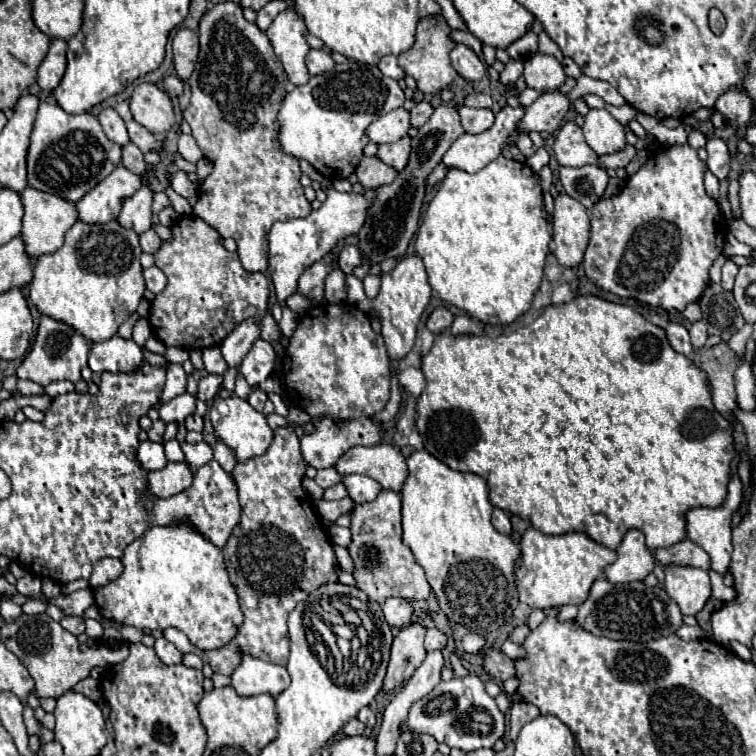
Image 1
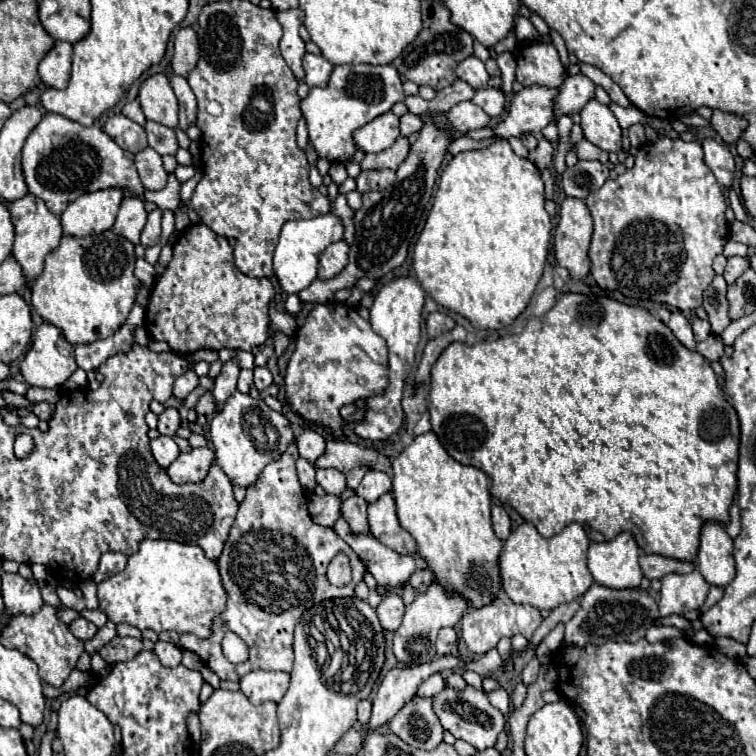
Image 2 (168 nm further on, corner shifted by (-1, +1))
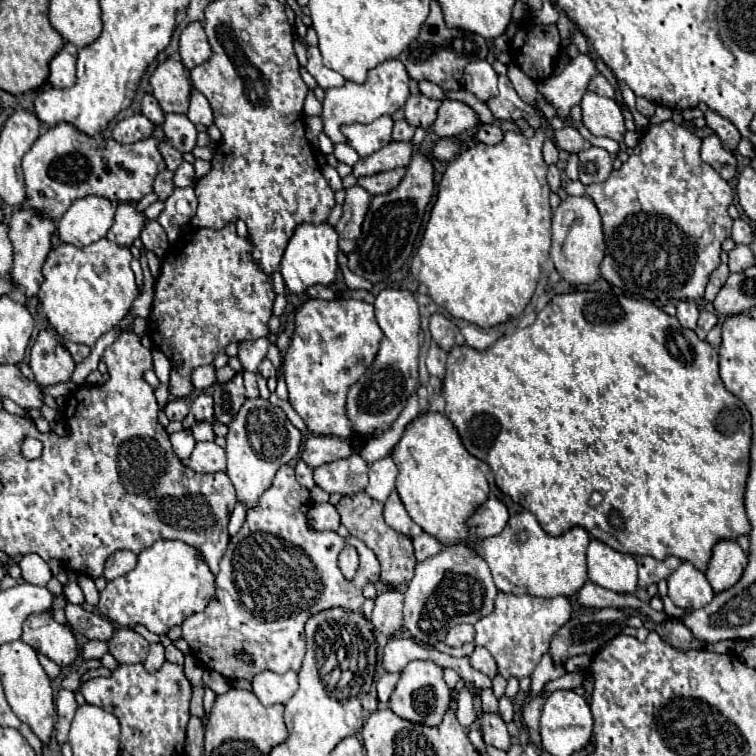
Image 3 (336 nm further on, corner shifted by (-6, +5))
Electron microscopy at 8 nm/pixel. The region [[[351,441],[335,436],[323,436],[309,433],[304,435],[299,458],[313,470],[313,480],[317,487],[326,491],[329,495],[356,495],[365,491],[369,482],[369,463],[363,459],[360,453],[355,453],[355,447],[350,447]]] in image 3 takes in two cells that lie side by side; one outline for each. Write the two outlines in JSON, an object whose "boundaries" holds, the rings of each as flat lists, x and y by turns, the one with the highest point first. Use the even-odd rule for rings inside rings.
{"boundaries":[[[309,433,304,435,301,454,298,457,314,470,315,467,344,459,355,453,355,447,348,444,351,444,350,440]],[[356,452,344,459,325,463,313,470,317,487,329,495,356,495,365,491,369,482,369,463]]]}

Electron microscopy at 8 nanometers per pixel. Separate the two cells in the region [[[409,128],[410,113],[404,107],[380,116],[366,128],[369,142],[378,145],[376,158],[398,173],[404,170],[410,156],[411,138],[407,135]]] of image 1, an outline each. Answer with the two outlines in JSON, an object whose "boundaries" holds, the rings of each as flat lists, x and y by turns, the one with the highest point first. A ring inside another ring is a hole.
{"boundaries":[[[401,107,380,116,378,120,368,125,366,135,369,142,374,142,376,145,391,144,407,136,409,128,411,128,410,113]],[[407,135,400,138,398,142,378,145,375,156,384,162,384,164,391,166,391,168,396,169,400,173,406,167,406,164,408,164,410,151,411,138]]]}

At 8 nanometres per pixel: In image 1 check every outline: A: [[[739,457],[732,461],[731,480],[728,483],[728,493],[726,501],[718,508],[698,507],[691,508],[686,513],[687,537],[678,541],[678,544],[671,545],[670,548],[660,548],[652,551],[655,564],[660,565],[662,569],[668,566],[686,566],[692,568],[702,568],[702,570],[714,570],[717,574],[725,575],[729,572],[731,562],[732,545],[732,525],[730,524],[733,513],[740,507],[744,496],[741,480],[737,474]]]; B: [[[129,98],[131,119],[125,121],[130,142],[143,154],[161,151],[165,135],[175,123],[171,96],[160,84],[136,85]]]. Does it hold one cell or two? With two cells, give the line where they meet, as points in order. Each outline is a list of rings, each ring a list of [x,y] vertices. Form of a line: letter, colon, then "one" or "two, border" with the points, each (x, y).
A: two, border (687, 537), (704, 550), (709, 558), (711, 569)
B: two, border (132, 118), (155, 135), (163, 138)

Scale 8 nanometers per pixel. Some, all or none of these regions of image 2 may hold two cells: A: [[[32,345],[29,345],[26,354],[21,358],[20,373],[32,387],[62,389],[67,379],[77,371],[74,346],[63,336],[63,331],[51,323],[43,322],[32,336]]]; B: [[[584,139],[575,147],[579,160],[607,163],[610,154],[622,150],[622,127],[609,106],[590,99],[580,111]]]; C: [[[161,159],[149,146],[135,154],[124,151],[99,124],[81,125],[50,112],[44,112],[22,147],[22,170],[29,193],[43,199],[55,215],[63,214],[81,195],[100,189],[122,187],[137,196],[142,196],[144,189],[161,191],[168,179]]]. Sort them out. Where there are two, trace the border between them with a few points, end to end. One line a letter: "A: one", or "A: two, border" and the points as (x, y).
A: one
B: two, border (584, 139), (592, 142), (609, 154)
C: two, border (134, 154), (134, 167), (144, 188)

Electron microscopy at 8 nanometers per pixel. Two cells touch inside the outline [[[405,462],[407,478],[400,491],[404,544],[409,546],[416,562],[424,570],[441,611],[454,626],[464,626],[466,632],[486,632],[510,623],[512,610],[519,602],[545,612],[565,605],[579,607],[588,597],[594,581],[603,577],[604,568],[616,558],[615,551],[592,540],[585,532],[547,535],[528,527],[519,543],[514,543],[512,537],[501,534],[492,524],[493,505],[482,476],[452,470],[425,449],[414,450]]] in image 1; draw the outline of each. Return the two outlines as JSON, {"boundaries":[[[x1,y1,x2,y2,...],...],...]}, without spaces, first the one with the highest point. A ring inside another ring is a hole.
{"boundaries":[[[425,449,414,450,405,458,405,462,408,467,407,478,400,491,403,541,424,570,441,611,454,626,460,624,469,633,486,632,510,623,512,610,519,604,514,561,520,556,520,548,512,541,512,537,494,528,491,521,493,505,486,481,478,474,452,470]],[[528,527,518,545,520,556,514,561,514,575,519,602,545,612,565,605,579,607,594,581,603,577,604,568,616,558,615,551,592,540,585,532,547,535]]]}

